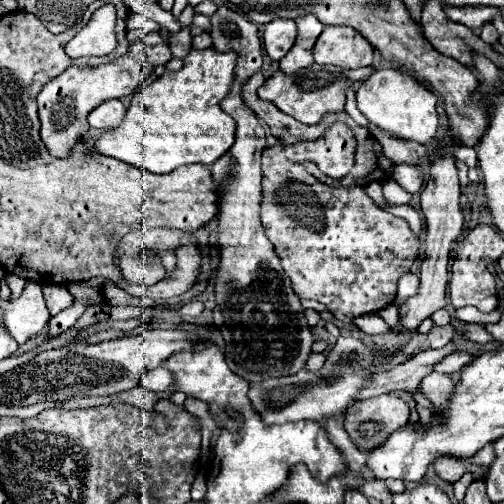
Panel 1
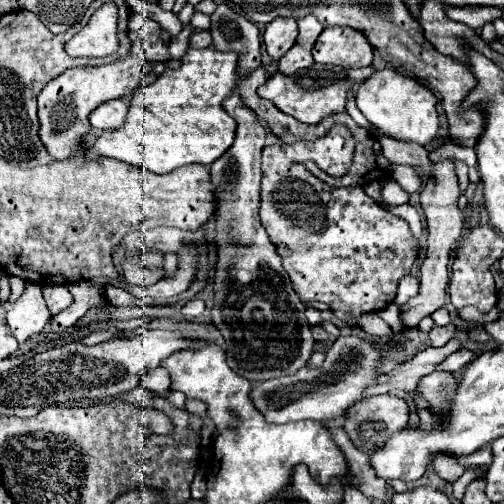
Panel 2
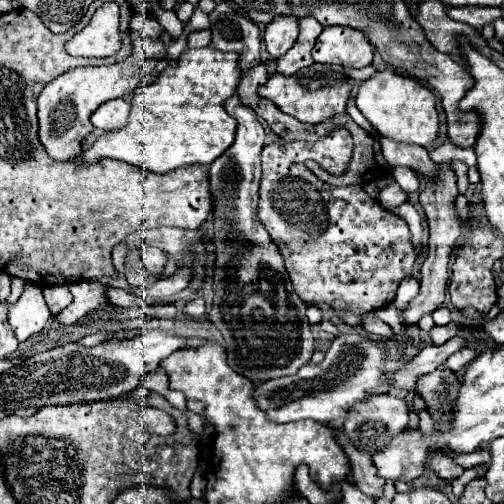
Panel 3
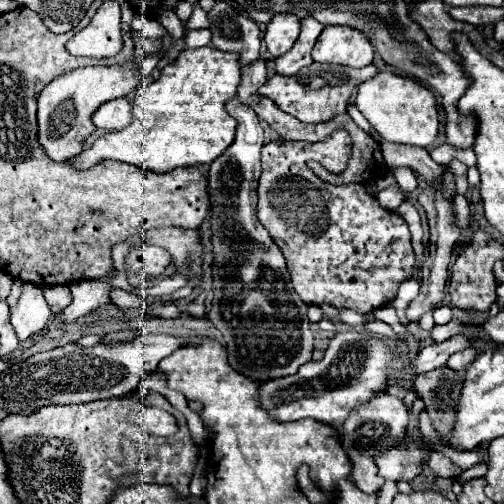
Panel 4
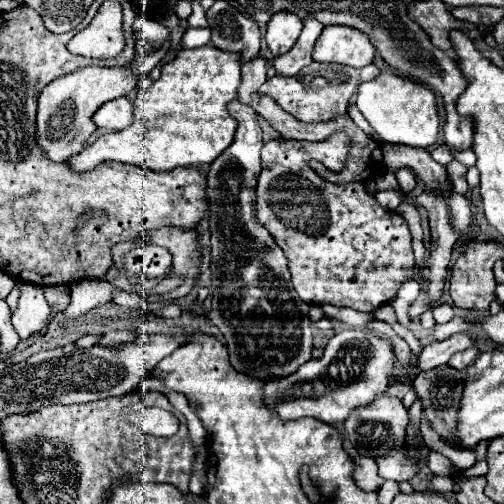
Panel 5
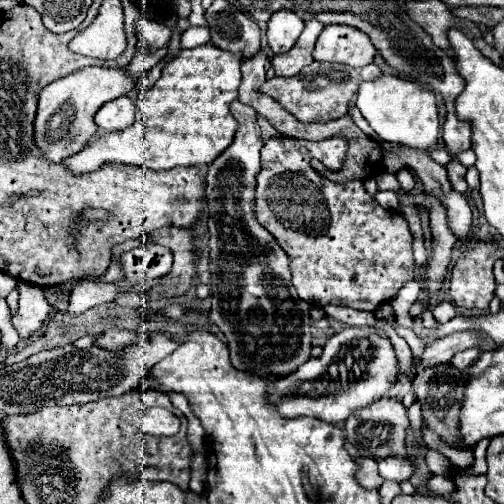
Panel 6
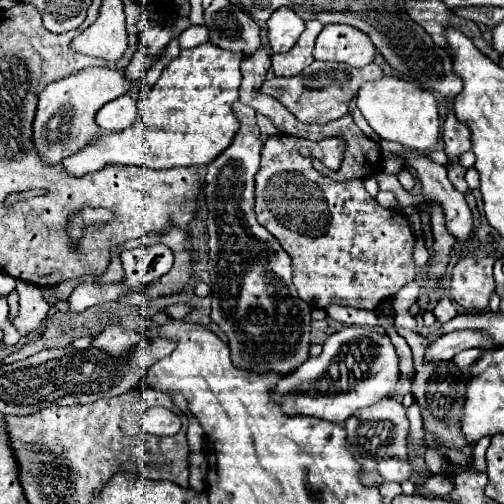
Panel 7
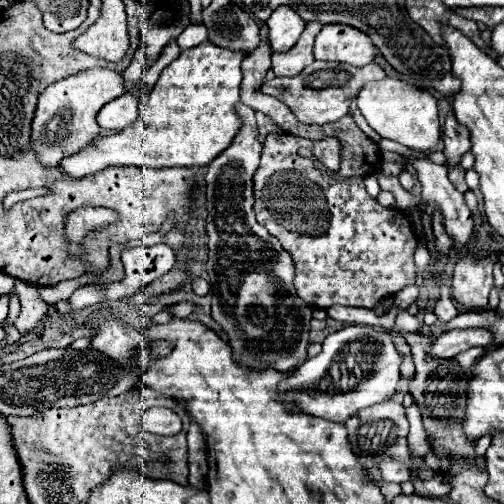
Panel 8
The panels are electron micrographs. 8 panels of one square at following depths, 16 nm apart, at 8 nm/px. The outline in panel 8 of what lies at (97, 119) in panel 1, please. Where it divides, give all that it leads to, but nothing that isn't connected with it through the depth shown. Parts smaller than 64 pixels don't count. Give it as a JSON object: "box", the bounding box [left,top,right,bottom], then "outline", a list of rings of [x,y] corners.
{"box":[98,92,140,130],"outline":[[[126,92],[114,98],[112,102],[108,102],[98,112],[98,124],[106,130],[122,130],[138,118],[138,106],[140,106],[140,98],[134,96],[132,92]]]}

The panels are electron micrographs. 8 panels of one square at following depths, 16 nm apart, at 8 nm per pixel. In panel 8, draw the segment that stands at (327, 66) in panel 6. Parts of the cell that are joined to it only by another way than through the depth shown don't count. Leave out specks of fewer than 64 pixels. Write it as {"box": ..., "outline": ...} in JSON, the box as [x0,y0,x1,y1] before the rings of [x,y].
{"box":[262,60,386,126],"outline":[[[316,60],[314,64],[304,68],[304,72],[300,72],[298,76],[280,78],[278,86],[264,84],[262,90],[272,92],[280,100],[284,100],[284,104],[288,104],[288,108],[294,112],[294,116],[300,122],[324,126],[324,124],[330,124],[330,122],[344,118],[350,112],[352,102],[356,100],[358,92],[362,90],[362,86],[366,82],[384,80],[384,78],[386,78],[386,72],[376,62],[370,62],[366,66],[356,68],[356,66],[350,66],[344,62],[320,62],[320,60]]]}

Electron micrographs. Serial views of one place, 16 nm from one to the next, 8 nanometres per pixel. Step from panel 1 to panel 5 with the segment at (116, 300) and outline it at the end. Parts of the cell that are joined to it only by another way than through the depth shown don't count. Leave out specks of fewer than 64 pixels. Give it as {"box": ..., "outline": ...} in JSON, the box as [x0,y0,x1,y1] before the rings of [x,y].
{"box":[114,292,140,308],"outline":[[[116,292],[114,294],[114,302],[120,304],[120,306],[126,306],[126,308],[138,308],[138,302],[140,302],[140,296],[136,292]]]}

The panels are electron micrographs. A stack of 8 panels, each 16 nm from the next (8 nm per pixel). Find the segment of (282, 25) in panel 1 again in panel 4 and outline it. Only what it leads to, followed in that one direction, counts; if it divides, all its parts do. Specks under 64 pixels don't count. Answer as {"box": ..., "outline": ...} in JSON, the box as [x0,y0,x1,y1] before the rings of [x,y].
{"box":[266,14,300,58],"outline":[[[276,14],[270,22],[268,22],[268,28],[266,28],[266,46],[270,50],[270,54],[276,58],[280,54],[286,54],[298,34],[300,34],[300,18],[298,16],[292,16],[292,14]]]}

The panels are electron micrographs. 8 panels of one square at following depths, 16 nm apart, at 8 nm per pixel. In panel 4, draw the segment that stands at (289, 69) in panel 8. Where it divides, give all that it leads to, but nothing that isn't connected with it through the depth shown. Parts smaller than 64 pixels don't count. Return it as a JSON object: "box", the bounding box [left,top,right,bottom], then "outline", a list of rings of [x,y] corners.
{"box":[274,18,324,76],"outline":[[[304,18],[304,20],[302,20],[302,32],[300,32],[296,44],[294,44],[286,54],[282,54],[282,56],[278,56],[278,58],[274,60],[276,72],[282,74],[282,76],[294,76],[300,68],[312,64],[314,60],[312,60],[310,52],[312,52],[314,44],[316,44],[316,38],[318,38],[320,32],[322,32],[322,28],[324,28],[324,26],[322,26],[318,20]]]}

